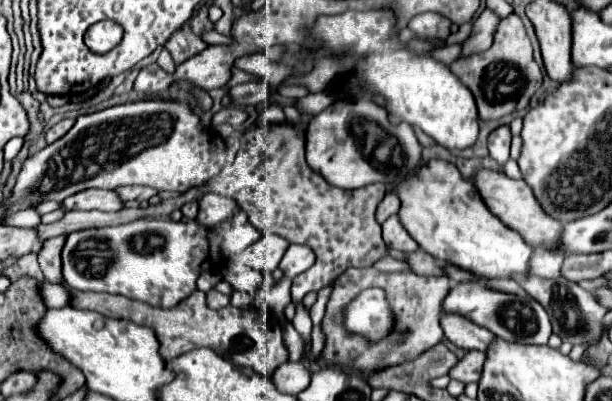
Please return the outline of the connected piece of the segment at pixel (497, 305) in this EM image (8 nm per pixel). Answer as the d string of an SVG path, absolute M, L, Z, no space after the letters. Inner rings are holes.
M483 280L479 282L461 282L451 288L443 302L445 312L455 312L461 314L475 324L491 330L495 336L509 340L509 342L521 342L521 344L547 344L551 336L551 322L545 312L545 308L533 300L533 298L523 298L515 294L505 294L497 290L489 290Z

